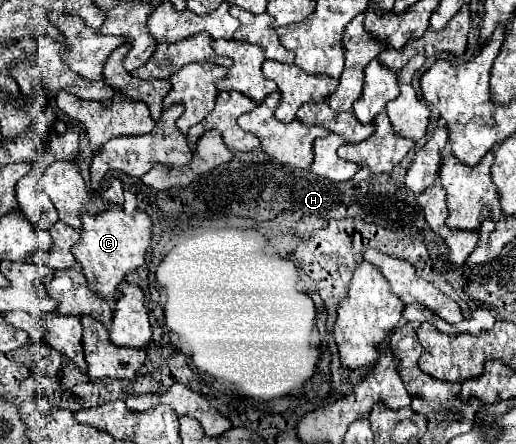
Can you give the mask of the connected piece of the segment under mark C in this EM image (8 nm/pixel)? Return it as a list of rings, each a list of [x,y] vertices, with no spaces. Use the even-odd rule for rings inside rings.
[[[110,203],[106,211],[88,215],[82,213],[82,231],[80,231],[80,243],[72,247],[72,255],[82,267],[82,273],[94,293],[98,293],[105,300],[117,301],[120,292],[117,286],[124,279],[128,271],[138,269],[144,265],[146,249],[150,245],[150,227],[152,221],[144,211],[134,211],[132,215],[126,215],[120,205]]]

